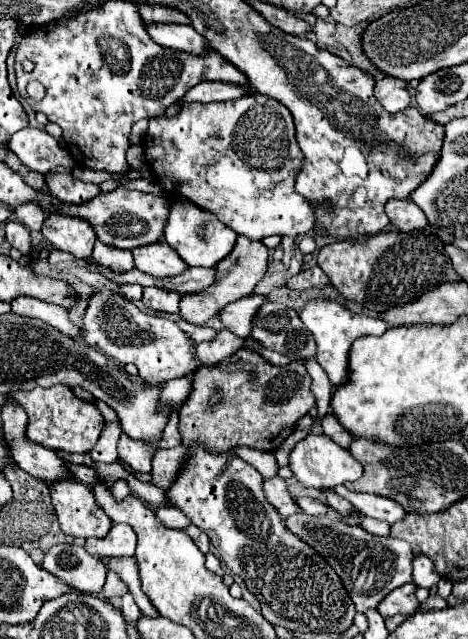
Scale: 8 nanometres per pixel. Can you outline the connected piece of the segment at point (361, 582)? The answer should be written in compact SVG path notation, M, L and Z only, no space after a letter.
M303 512L293 514L289 518L283 520L285 528L295 534L299 540L303 540L305 544L309 544L317 554L321 554L329 566L337 572L337 576L341 578L345 590L349 592L351 600L355 602L357 612L367 612L369 608L377 608L377 604L395 588L399 588L401 584L411 582L411 560L413 560L413 552L409 542L405 540L397 540L397 538L381 538L381 536L373 536L369 532L365 532L361 526L349 526L345 524L341 518L333 518L333 516L307 516Z

